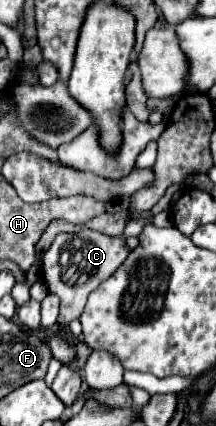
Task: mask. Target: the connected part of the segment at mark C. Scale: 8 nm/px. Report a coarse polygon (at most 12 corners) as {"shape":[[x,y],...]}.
{"shape":[[94,230],[60,232],[42,254],[42,280],[60,298],[58,326],[130,248]]}

